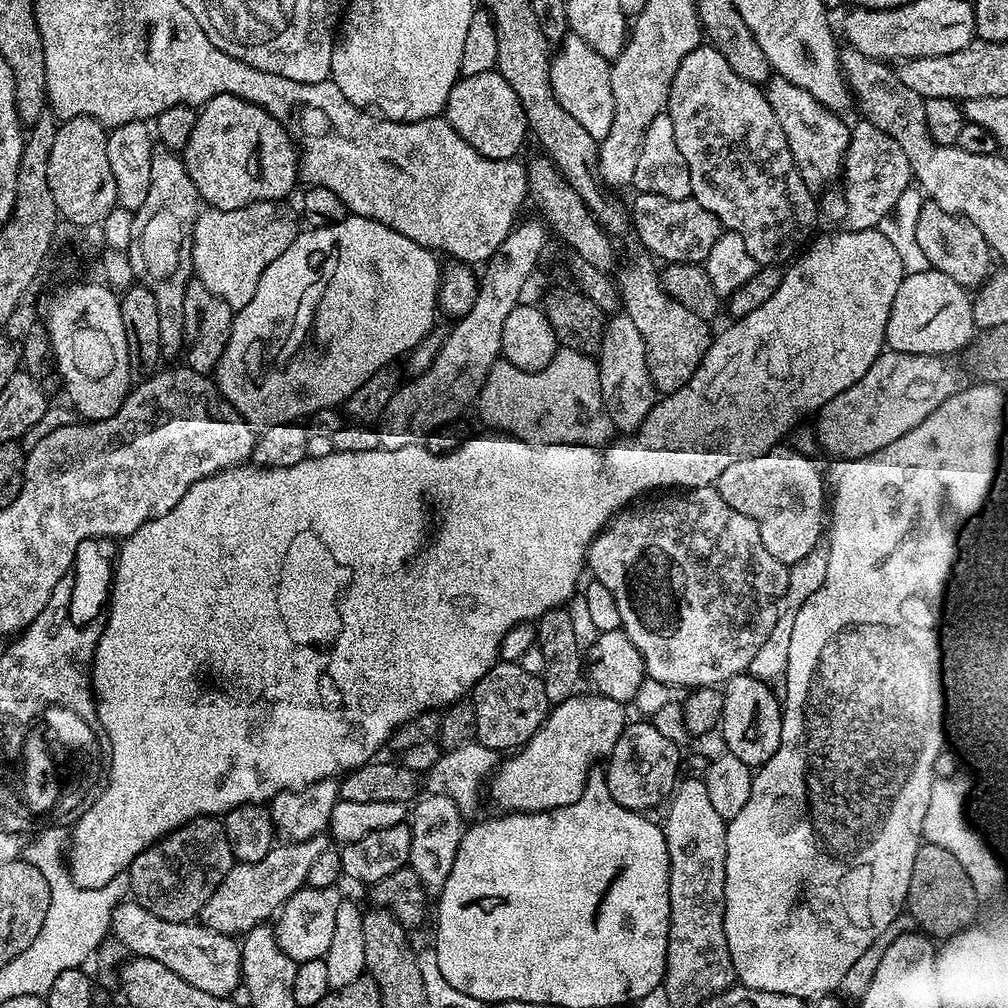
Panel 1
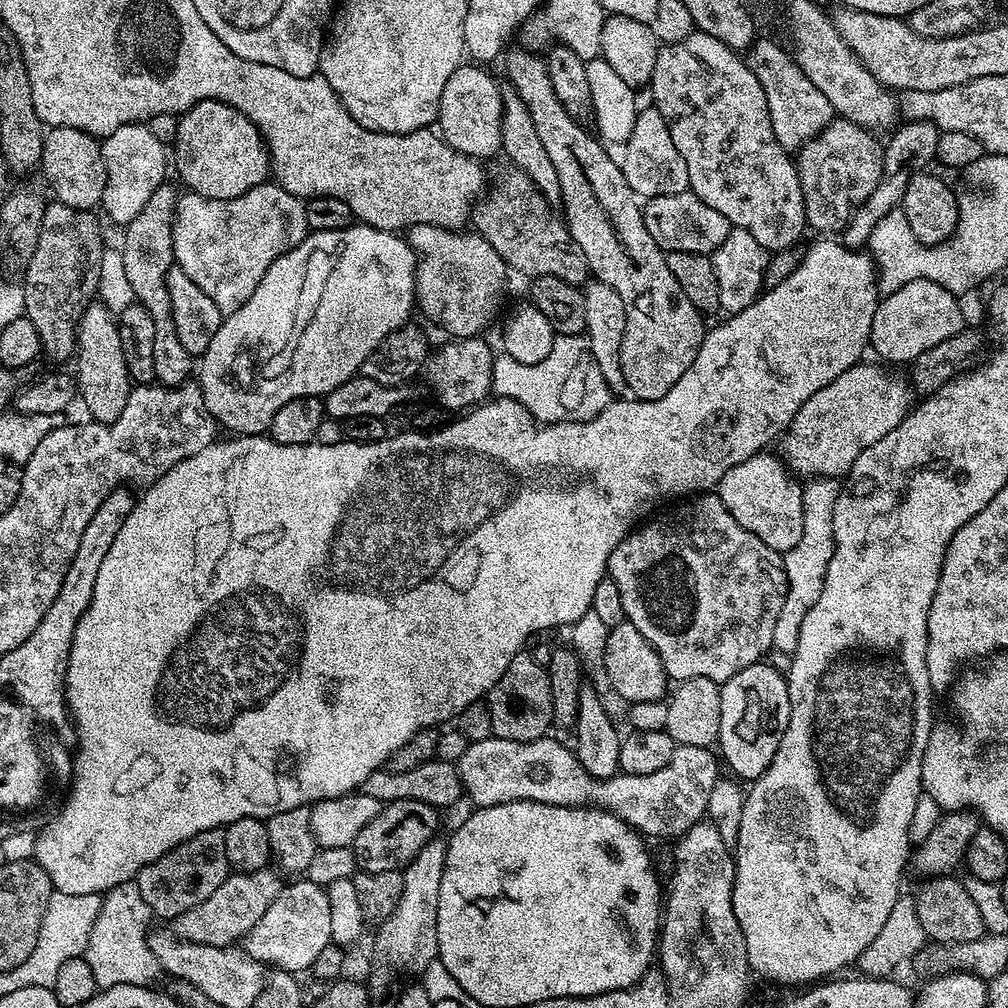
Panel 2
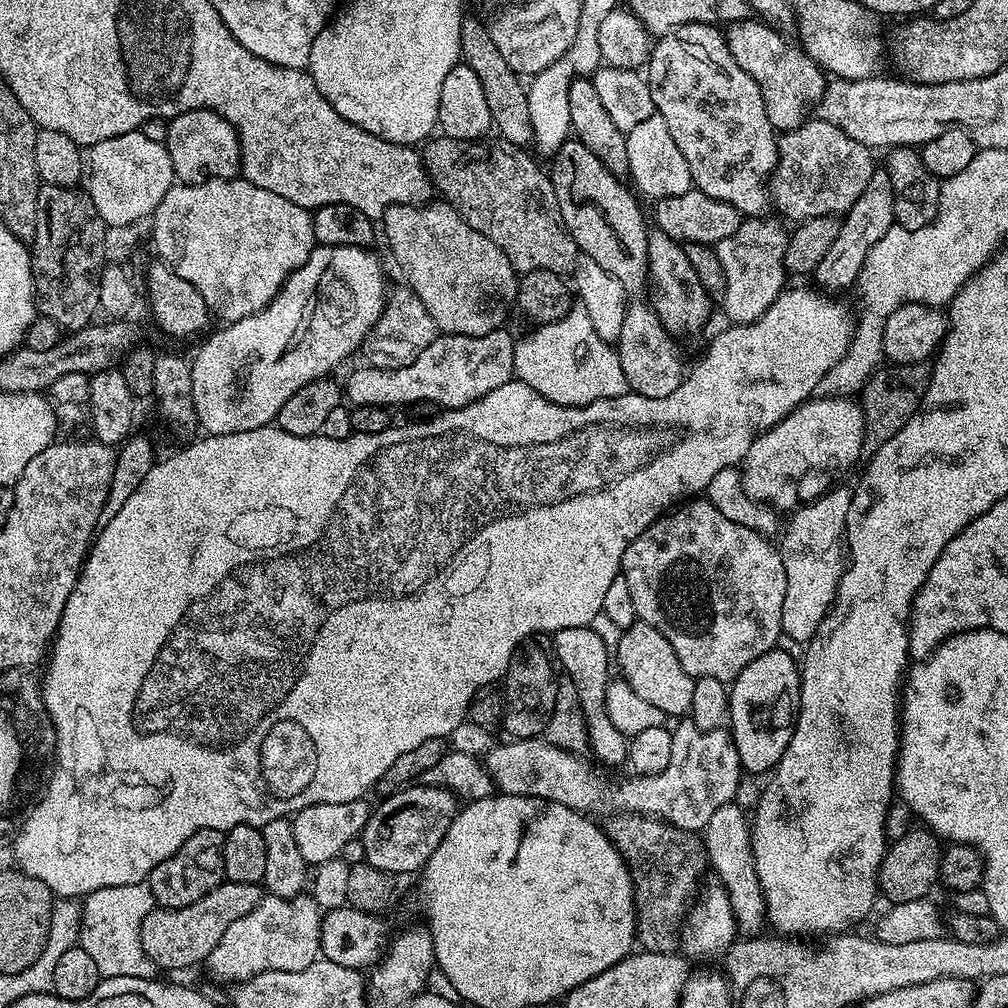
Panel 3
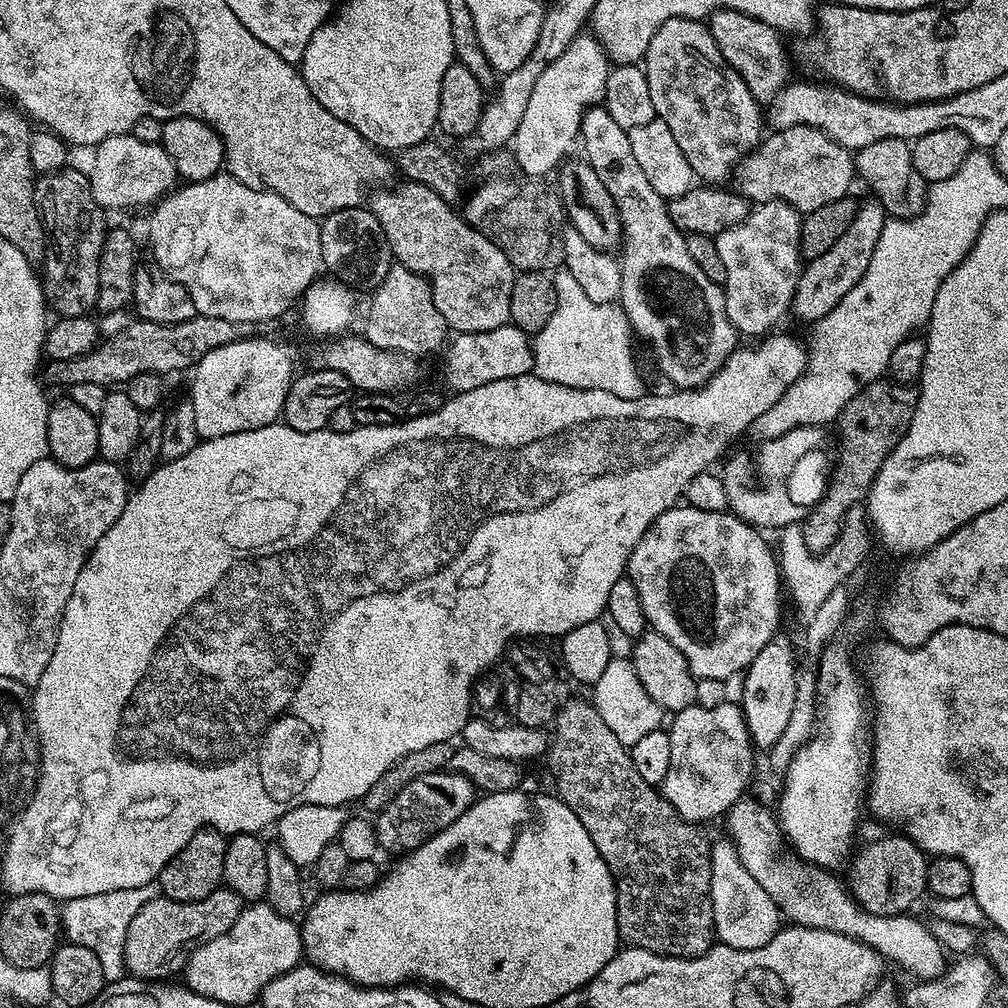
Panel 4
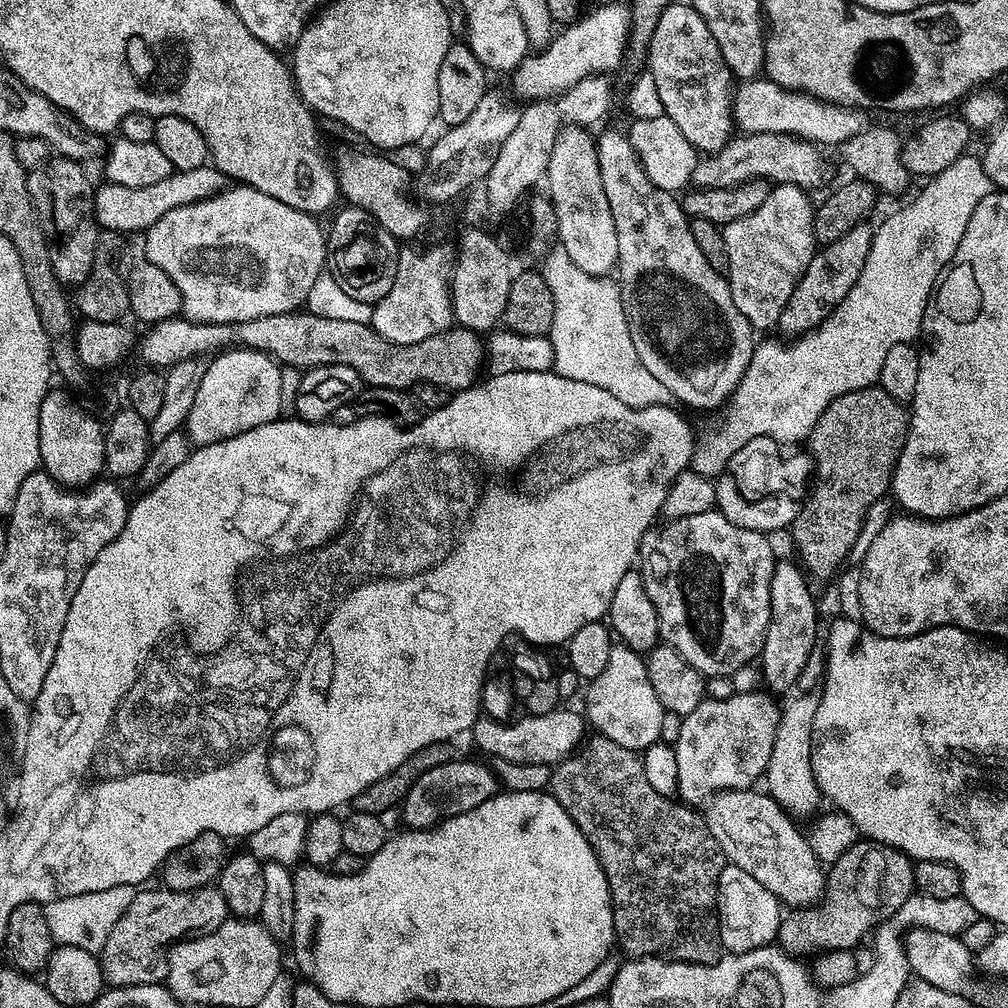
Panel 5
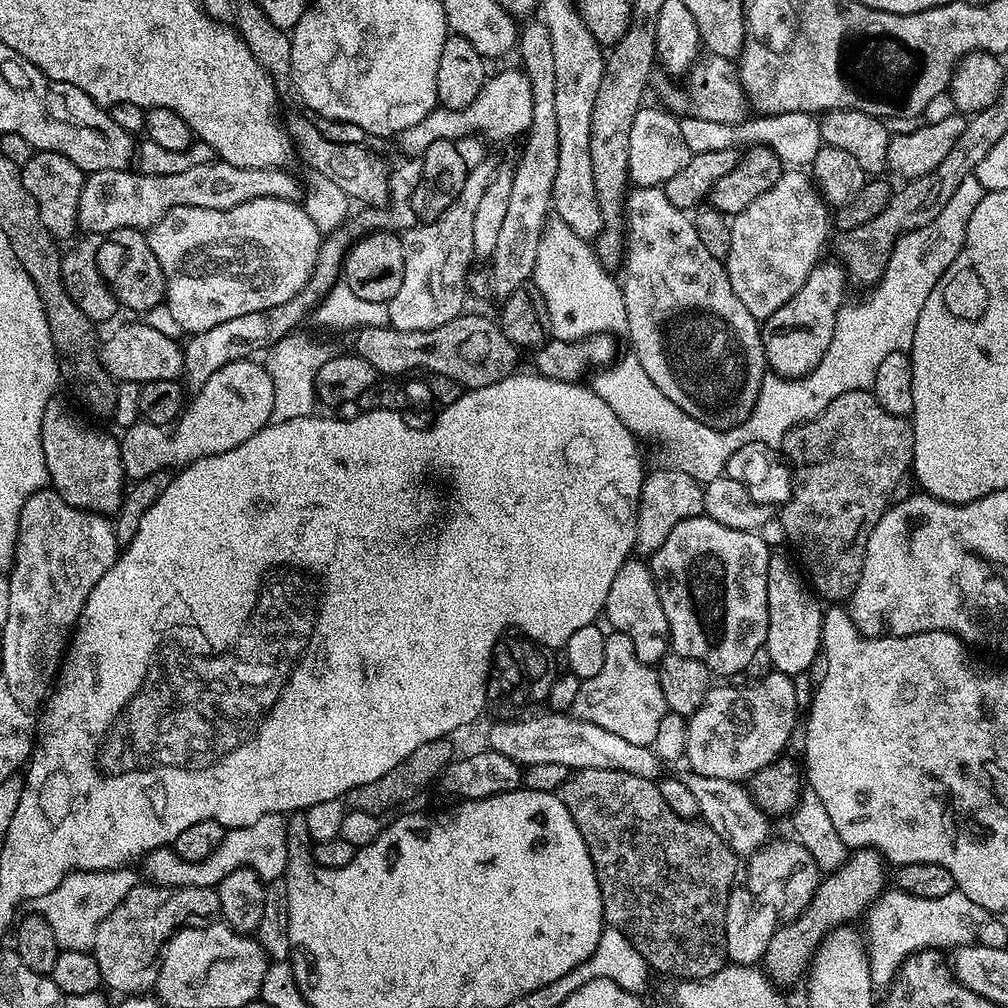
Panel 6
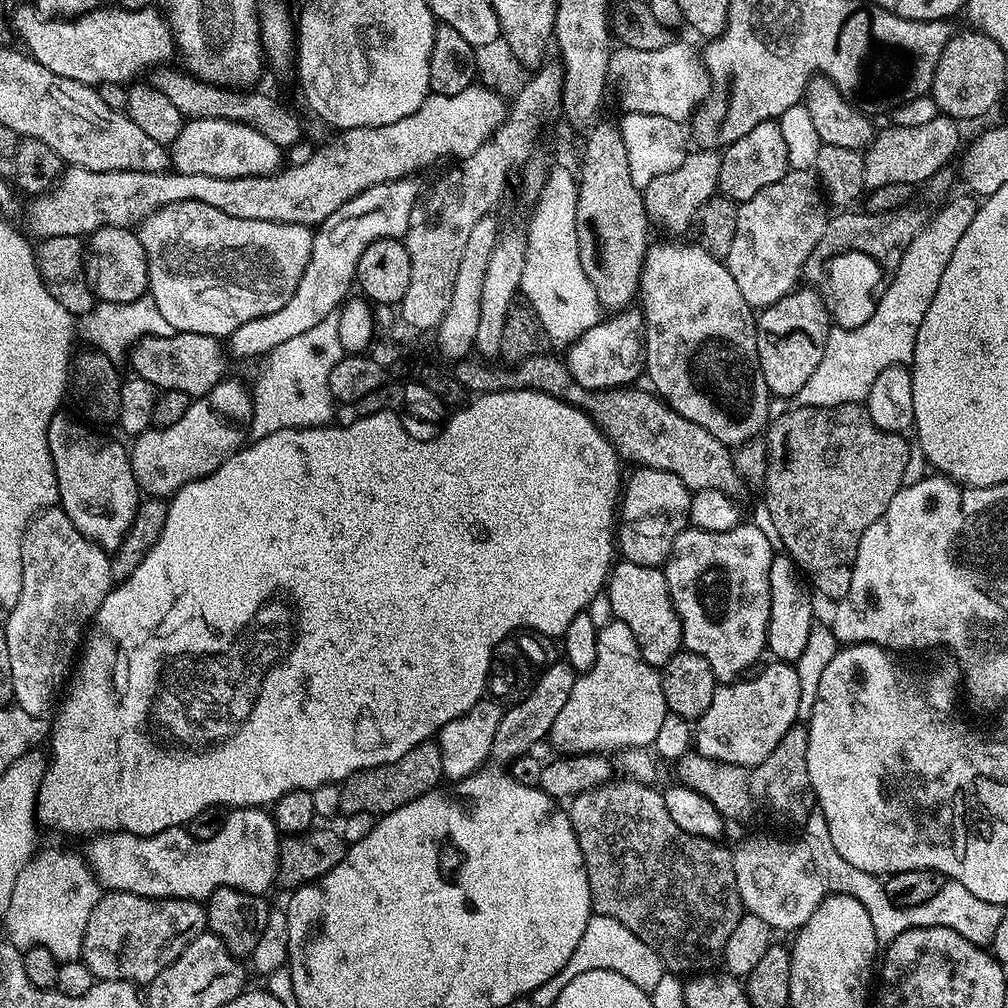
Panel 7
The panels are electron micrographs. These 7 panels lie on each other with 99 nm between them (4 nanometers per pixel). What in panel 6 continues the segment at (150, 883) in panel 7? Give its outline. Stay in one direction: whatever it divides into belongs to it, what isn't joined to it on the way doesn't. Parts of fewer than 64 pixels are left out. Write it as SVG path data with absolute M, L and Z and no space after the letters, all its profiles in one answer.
M279 812L266 814L258 818L258 822L250 822L245 828L227 829L214 854L198 862L186 862L178 858L171 847L156 848L143 857L144 872L153 884L164 884L168 888L181 888L182 886L206 886L215 888L226 878L226 874L234 874L239 868L249 868L258 874L261 880L279 880L288 868L286 858L286 824L285 817Z

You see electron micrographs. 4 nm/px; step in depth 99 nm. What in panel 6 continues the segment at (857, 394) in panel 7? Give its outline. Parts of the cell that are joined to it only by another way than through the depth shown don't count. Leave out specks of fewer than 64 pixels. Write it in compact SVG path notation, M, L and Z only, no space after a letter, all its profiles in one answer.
M975 175L968 176L958 186L958 190L954 190L954 198L950 198L950 202L946 202L946 210L942 210L942 214L938 214L938 218L934 218L934 222L901 236L886 262L886 270L882 274L882 278L871 289L873 292L861 304L848 302L840 309L837 318L839 323L834 326L834 338L830 338L830 346L826 350L826 354L822 354L818 366L814 366L814 370L810 370L799 378L775 374L765 375L754 410L735 428L723 430L711 428L709 424L698 422L698 418L690 418L690 414L686 414L686 410L674 406L674 402L670 402L670 398L666 398L666 394L662 394L662 390L658 390L658 386L654 386L654 382L650 382L650 374L646 374L646 370L642 370L642 362L638 362L638 358L634 354L627 354L628 356L624 357L621 355L615 362L608 364L606 368L608 380L591 381L590 387L598 394L598 398L602 398L602 402L606 402L606 406L610 406L610 410L614 410L614 414L618 414L621 422L630 431L636 433L637 437L658 436L665 440L672 447L671 467L690 474L690 478L694 478L700 484L706 485L714 482L714 478L725 475L727 460L739 447L746 443L783 445L784 435L791 428L810 422L815 416L822 414L822 410L826 410L826 406L830 406L830 402L834 402L834 398L838 398L838 394L846 394L850 390L871 389L874 374L878 374L878 365L889 354L908 352L911 349L914 326L918 326L918 314L922 314L922 306L926 306L926 298L930 298L930 290L934 290L938 278L963 250L970 214L974 214L974 206L978 206L978 202L982 202L984 194L984 187L976 181Z

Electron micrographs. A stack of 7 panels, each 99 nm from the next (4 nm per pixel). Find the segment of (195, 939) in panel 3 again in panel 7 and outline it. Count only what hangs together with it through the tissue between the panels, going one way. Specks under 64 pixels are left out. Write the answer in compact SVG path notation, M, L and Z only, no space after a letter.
M113 892L101 895L98 906L86 922L86 934L82 938L80 959L90 969L96 980L130 980L137 986L147 986L167 966L186 950L194 938L198 938L208 926L208 909L199 900L175 900L150 898L129 892Z

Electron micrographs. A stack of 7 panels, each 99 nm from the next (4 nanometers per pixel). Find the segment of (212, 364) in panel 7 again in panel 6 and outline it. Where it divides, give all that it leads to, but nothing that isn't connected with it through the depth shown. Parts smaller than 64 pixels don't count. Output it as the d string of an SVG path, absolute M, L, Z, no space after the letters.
M117 323L108 337L99 345L100 361L113 380L126 384L145 384L159 380L176 380L184 371L184 349L171 336L154 330L154 326Z

